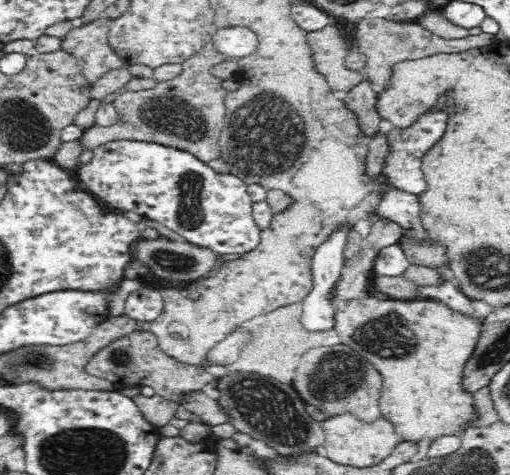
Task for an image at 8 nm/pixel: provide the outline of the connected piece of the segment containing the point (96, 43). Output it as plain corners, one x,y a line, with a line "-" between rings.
106,16
74,26
62,37
61,49
74,55
84,77
92,84
104,73
127,66
108,42
111,19

